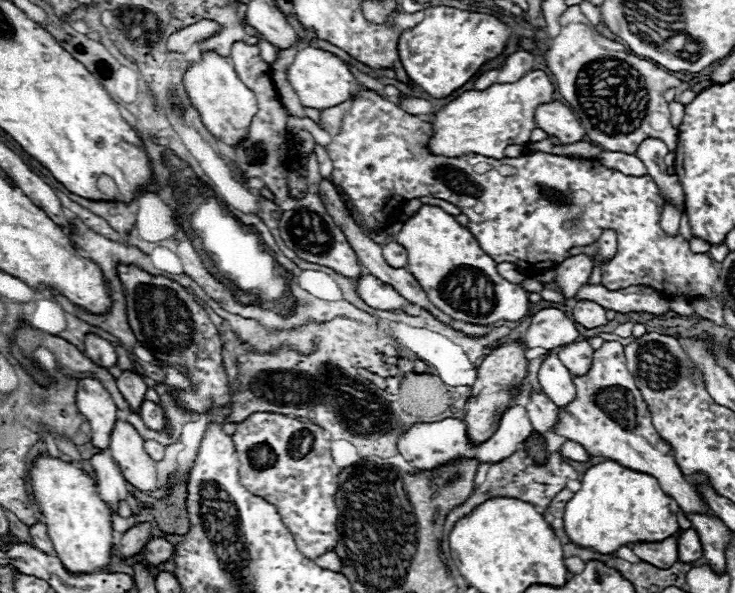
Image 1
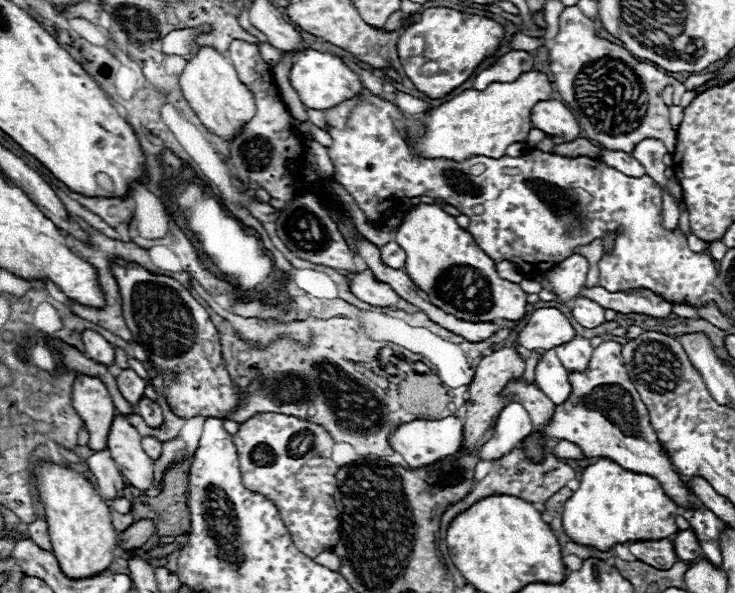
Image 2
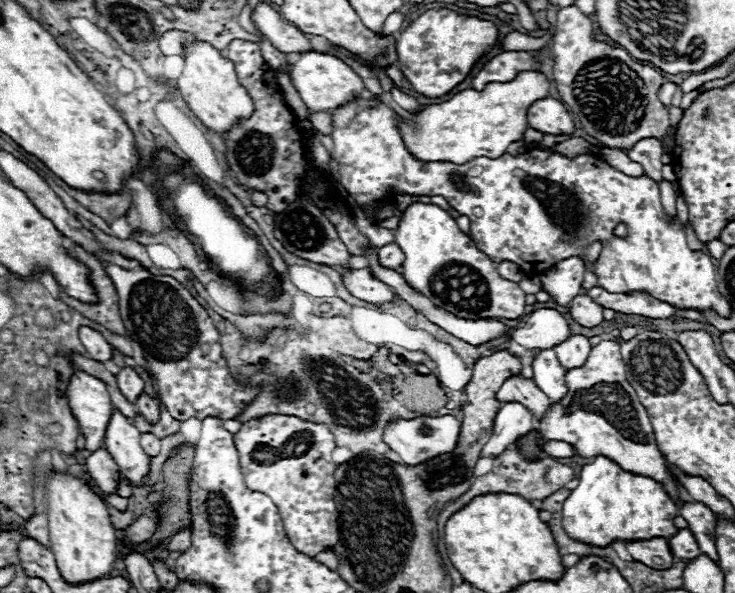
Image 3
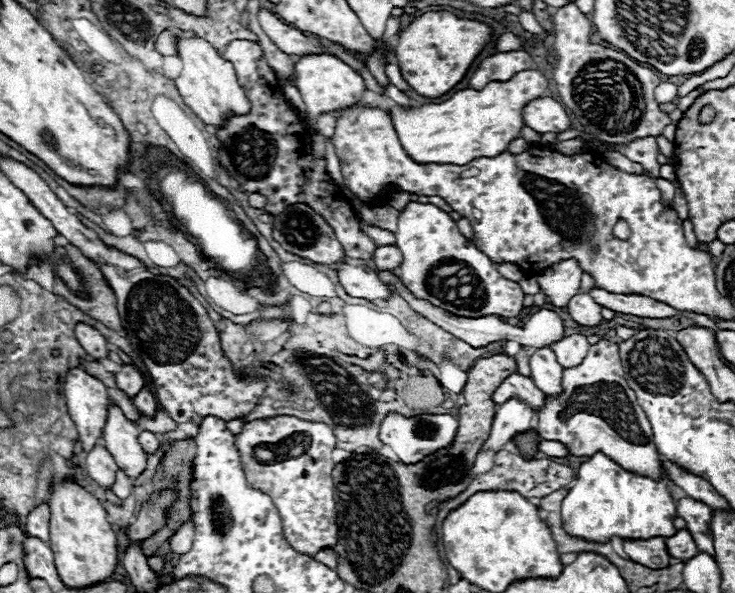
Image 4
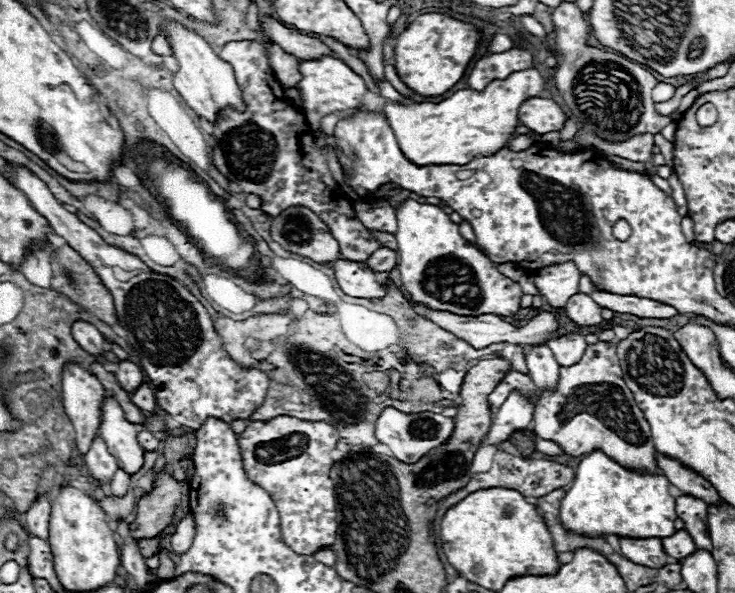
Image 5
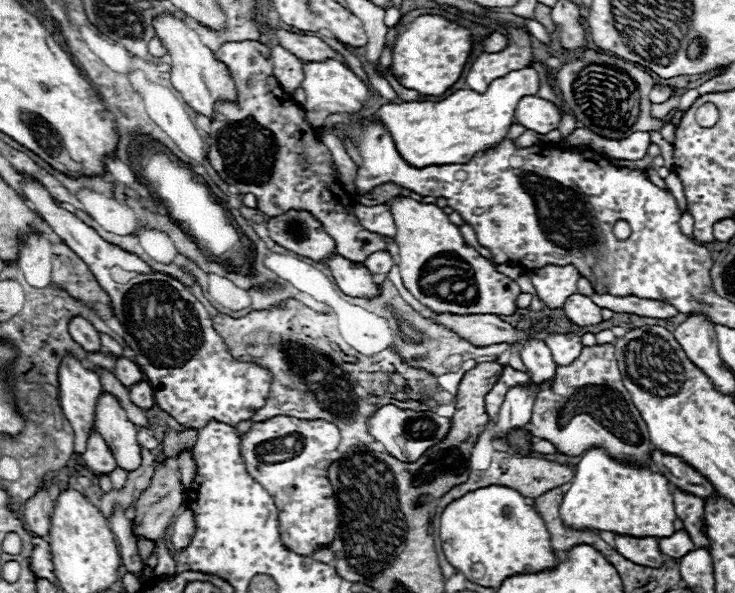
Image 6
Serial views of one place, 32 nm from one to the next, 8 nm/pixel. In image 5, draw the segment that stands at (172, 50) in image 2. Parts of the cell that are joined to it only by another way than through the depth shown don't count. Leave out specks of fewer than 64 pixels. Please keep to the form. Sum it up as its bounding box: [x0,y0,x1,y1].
[152,36,172,56]

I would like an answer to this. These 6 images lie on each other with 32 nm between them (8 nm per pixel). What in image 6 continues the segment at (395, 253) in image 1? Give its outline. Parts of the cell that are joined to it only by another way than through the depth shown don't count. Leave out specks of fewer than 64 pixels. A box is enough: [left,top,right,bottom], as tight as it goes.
[364,252,394,276]

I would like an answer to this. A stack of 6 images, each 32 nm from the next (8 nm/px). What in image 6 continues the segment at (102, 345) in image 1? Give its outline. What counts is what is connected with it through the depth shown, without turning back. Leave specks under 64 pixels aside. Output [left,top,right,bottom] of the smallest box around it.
[68,316,102,352]

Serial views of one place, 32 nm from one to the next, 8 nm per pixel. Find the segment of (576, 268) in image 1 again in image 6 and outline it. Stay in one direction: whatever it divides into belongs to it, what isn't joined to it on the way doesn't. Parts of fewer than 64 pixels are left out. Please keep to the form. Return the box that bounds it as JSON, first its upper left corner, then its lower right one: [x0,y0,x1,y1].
[530,266,580,308]

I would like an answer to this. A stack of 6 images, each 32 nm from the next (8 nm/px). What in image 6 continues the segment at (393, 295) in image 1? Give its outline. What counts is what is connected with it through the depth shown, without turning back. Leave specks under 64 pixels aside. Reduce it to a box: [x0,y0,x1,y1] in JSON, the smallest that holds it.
[324,254,378,298]

